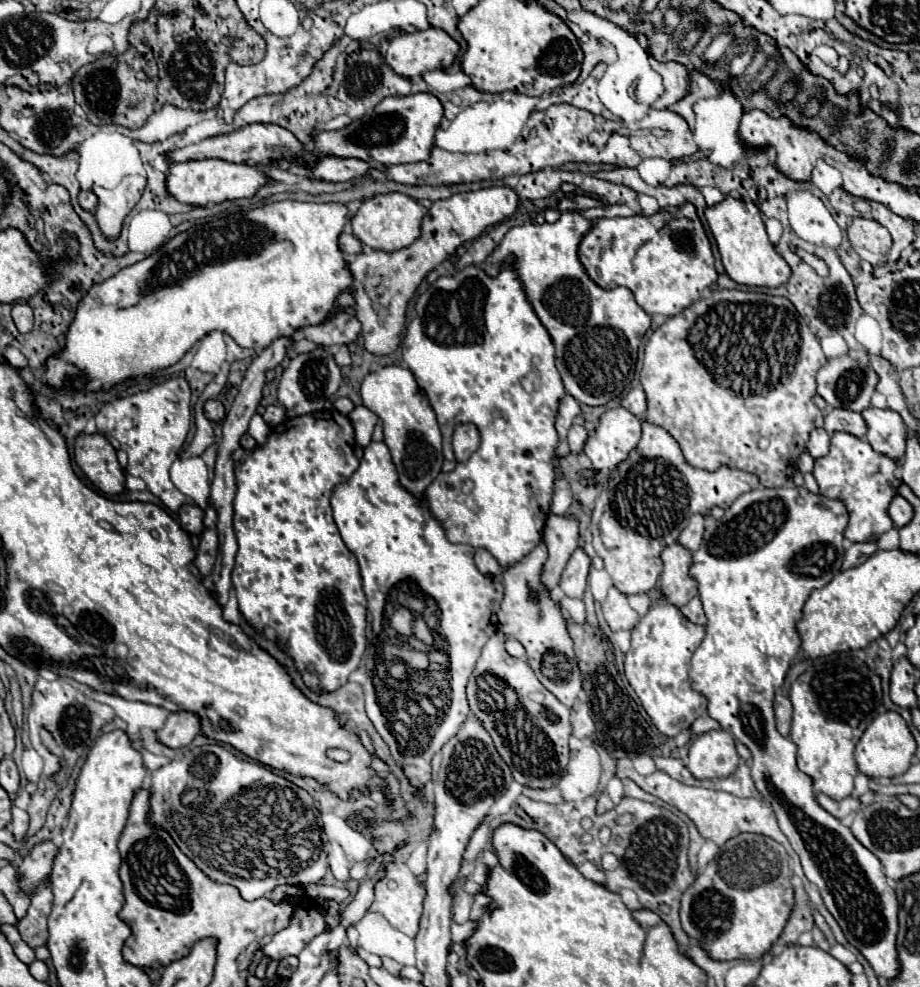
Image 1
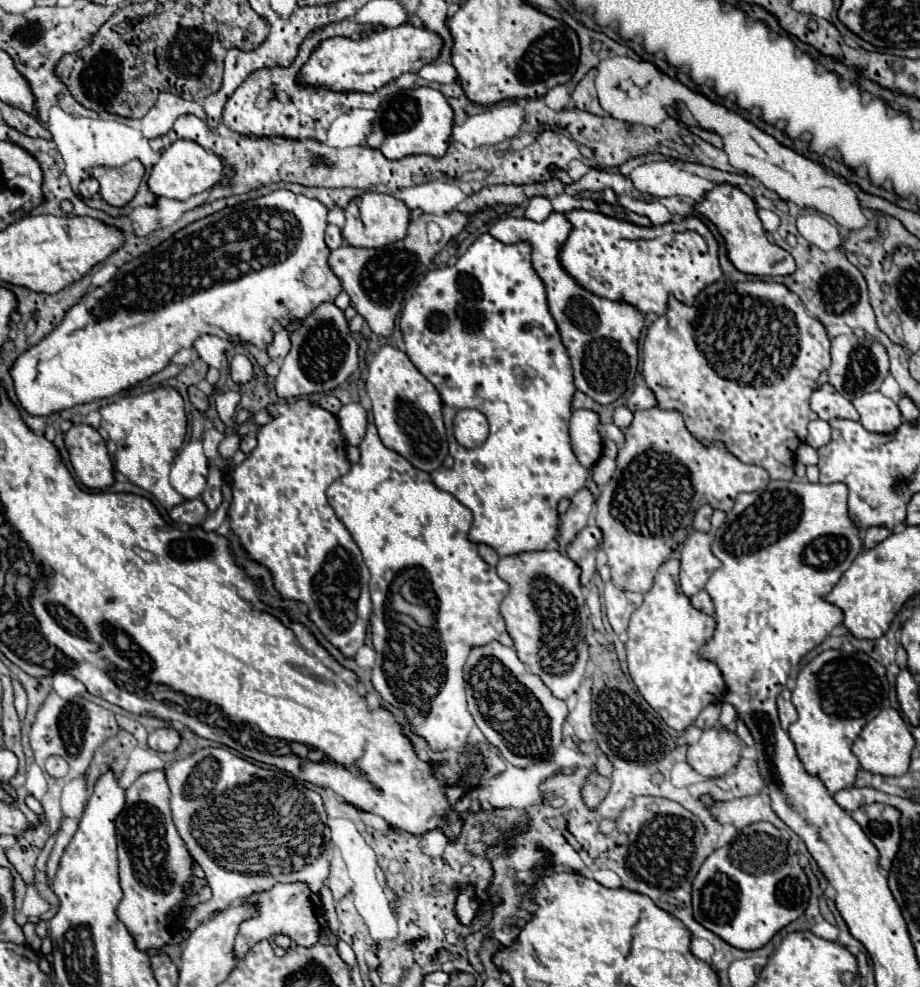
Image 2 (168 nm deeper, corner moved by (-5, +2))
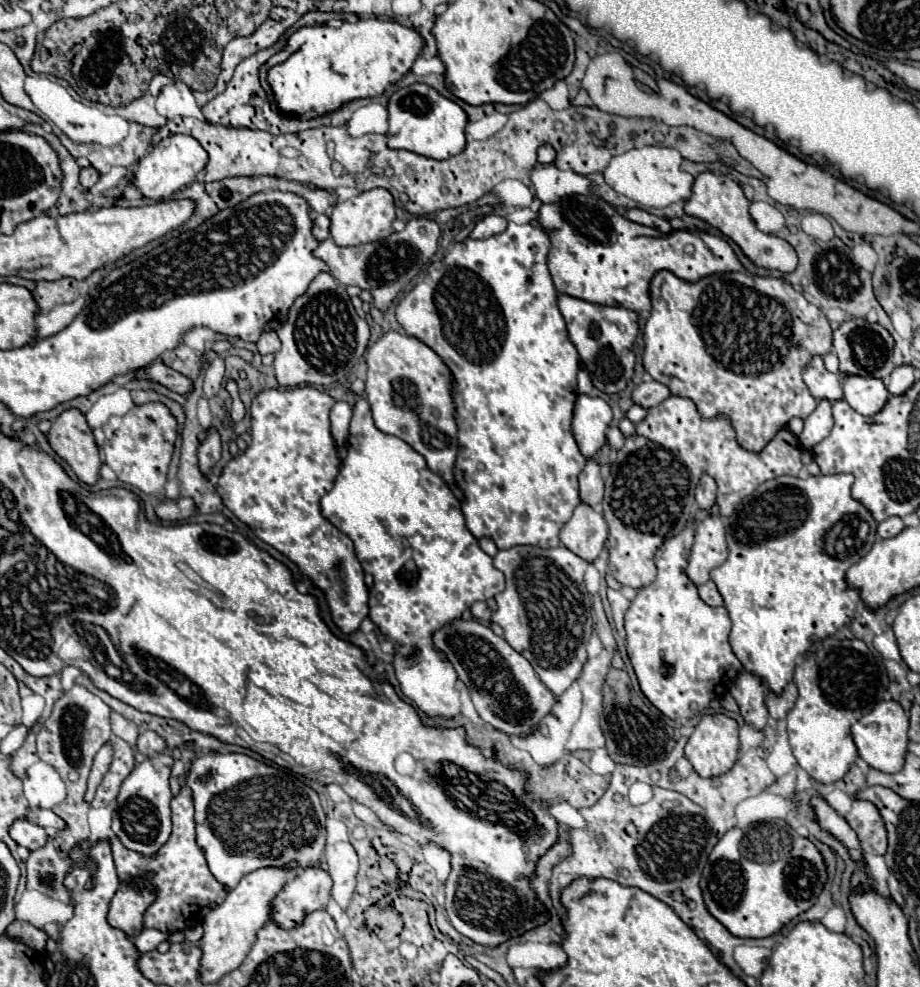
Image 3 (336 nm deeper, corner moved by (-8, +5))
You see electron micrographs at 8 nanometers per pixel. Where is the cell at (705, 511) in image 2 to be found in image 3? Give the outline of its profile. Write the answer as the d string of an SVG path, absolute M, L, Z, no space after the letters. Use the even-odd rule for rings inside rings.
M703 476L697 490L695 490L695 498L697 498L697 504L701 510L711 510L711 506L715 504L715 490L717 490L717 484L711 476Z

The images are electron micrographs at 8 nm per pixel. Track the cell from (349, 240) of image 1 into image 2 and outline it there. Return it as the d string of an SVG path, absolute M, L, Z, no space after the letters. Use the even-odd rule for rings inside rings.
M334 221L328 223L328 227L326 227L326 235L324 235L324 241L326 241L326 245L328 245L330 249L338 249L338 247L344 243L344 239L342 239L342 229L340 229Z

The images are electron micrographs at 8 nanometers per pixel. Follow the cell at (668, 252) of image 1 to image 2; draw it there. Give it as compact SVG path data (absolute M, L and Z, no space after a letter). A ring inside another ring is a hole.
M586 209L568 211L564 217L572 223L572 231L558 253L562 269L586 291L610 301L628 303L644 315L664 313L670 295L692 305L694 297L706 285L722 277L718 243L708 233L704 239L696 231L678 231L672 223L662 227L638 227L630 221Z

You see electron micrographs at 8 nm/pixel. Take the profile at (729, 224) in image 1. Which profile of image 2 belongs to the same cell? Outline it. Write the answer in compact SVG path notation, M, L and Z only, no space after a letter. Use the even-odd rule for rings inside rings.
M730 183L714 185L714 189L706 191L704 201L696 203L694 209L700 211L704 217L708 217L716 225L716 229L720 231L720 235L726 241L728 257L738 271L748 273L748 275L758 275L758 277L794 273L796 265L794 265L792 255L768 239L768 235L764 233L762 221L758 219L756 203L752 201L752 197L742 193L738 187L734 187Z

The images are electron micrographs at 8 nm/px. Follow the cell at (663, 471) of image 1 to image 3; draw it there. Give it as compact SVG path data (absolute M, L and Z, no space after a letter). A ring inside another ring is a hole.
M669 396L659 406L653 406L647 410L647 416L635 424L635 434L625 438L625 446L617 452L617 458L611 466L611 474L605 480L605 498L603 498L603 516L609 524L609 570L615 576L615 580L621 586L631 586L635 590L641 590L643 586L649 586L655 576L655 550L667 540L673 538L687 526L693 504L695 504L695 486L699 484L699 478L703 474L709 474L717 482L717 504L721 510L721 516L731 516L735 512L735 506L755 492L757 486L761 486L767 480L773 480L777 476L789 474L797 476L801 470L801 444L795 434L789 430L779 430L779 434L765 446L761 454L751 454L743 450L737 440L735 432L731 428L731 422L727 418L713 418L703 420L695 408L695 404L689 398Z

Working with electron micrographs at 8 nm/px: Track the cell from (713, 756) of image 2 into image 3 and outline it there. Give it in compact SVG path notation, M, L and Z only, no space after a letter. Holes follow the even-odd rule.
M705 714L701 722L695 726L695 732L691 734L687 746L685 746L685 758L693 764L695 772L699 776L721 776L731 770L739 756L739 726L733 718L725 714Z

